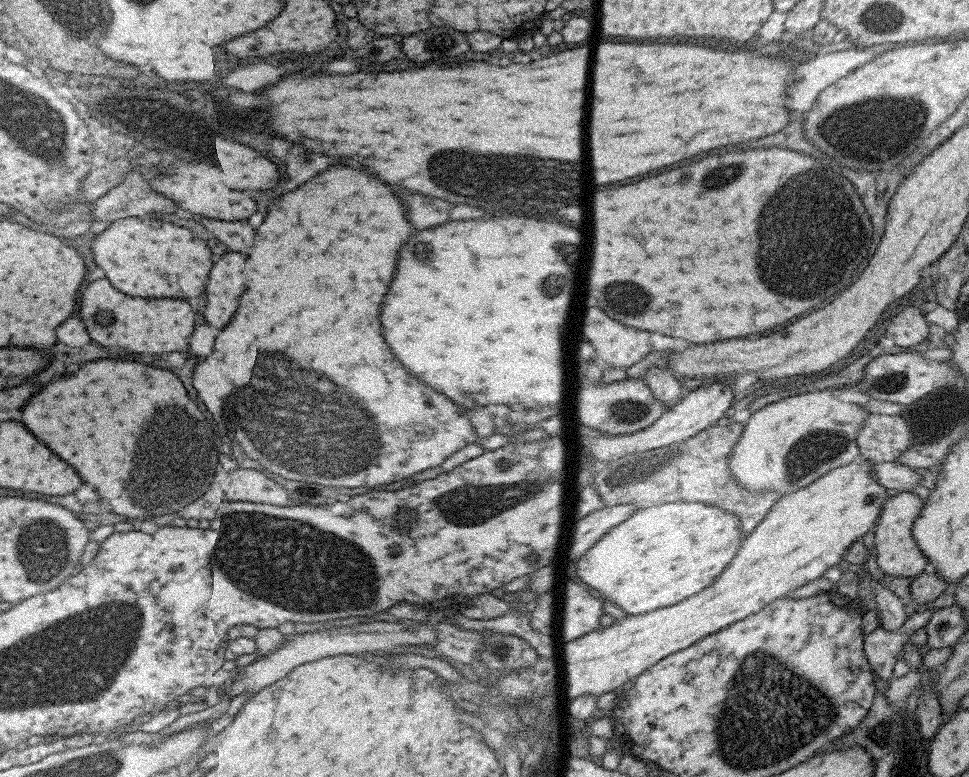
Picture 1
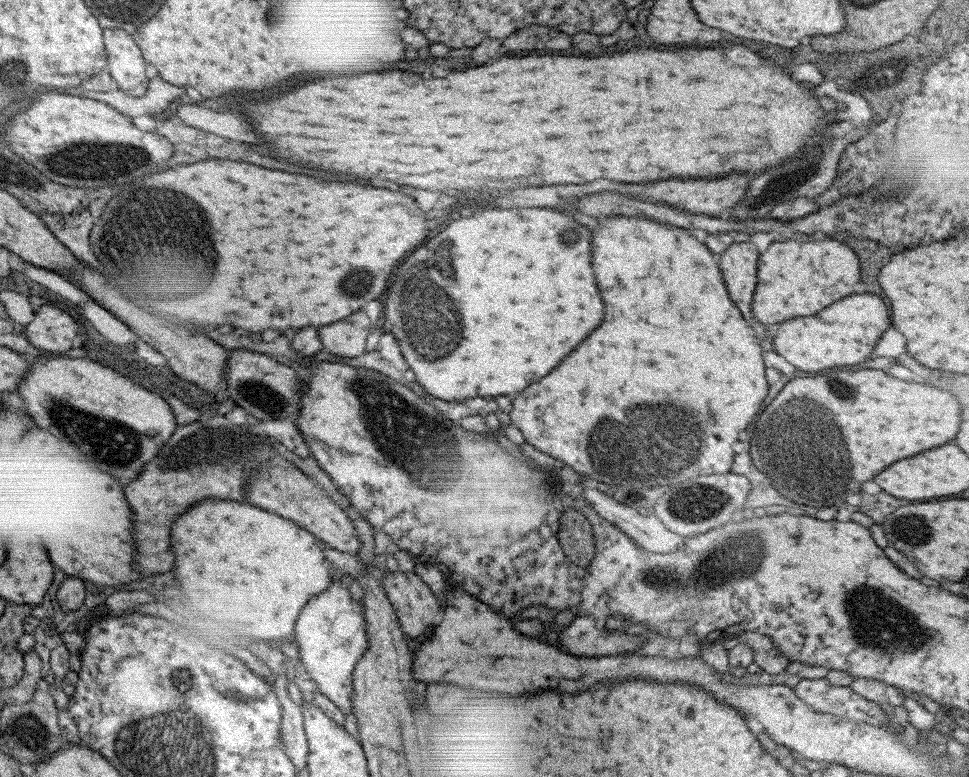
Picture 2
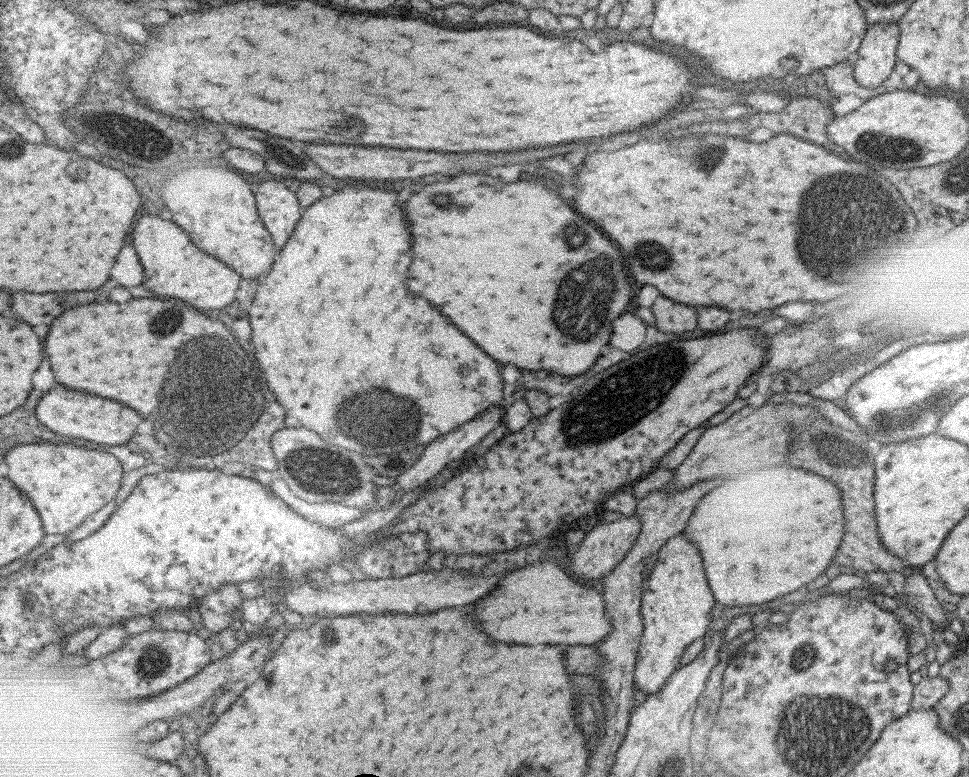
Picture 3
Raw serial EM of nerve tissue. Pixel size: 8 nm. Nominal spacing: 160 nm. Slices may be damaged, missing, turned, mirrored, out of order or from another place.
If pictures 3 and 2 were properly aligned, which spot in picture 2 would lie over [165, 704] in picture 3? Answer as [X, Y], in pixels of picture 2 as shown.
[826, 744]

